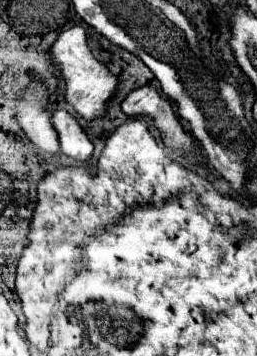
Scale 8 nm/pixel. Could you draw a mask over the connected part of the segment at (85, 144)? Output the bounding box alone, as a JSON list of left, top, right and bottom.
[53,110,93,162]

